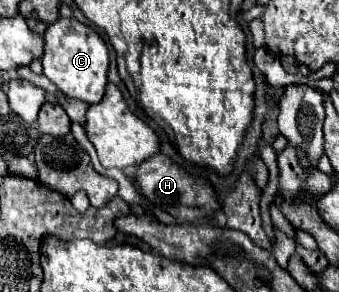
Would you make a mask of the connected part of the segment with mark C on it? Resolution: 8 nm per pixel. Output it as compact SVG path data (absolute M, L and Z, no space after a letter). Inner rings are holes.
M59 18L57 22L49 24L45 32L45 54L41 62L43 74L55 82L65 96L83 100L87 104L101 102L107 86L109 50L105 40L91 26L85 26L75 18Z

